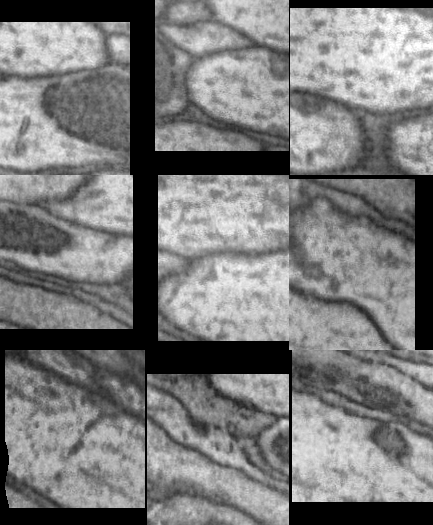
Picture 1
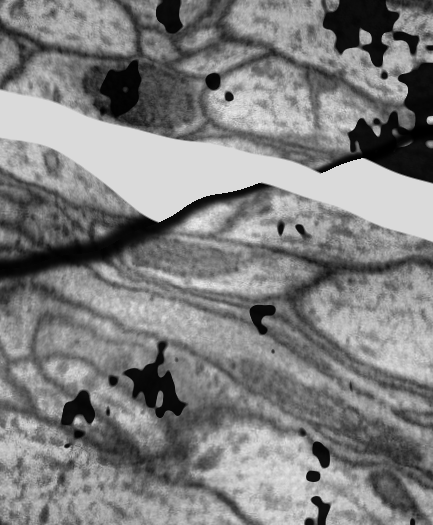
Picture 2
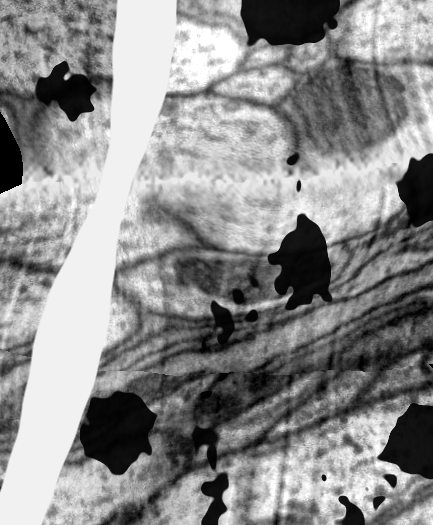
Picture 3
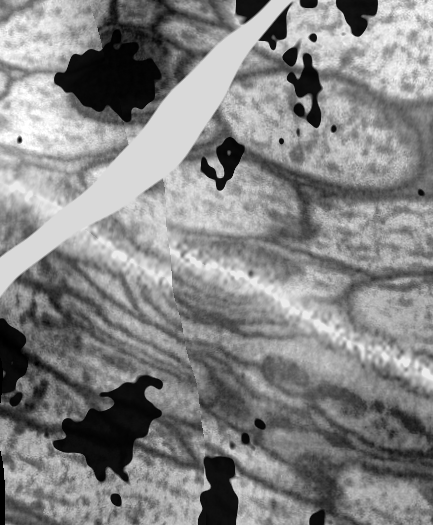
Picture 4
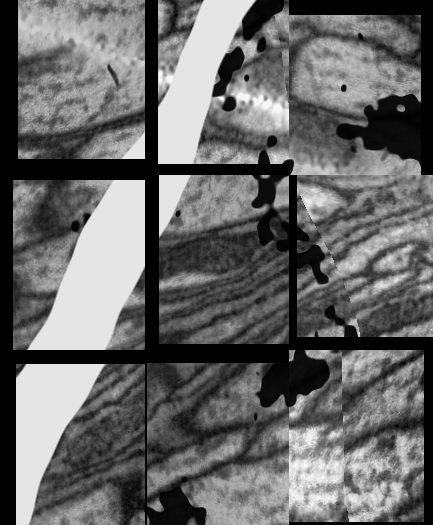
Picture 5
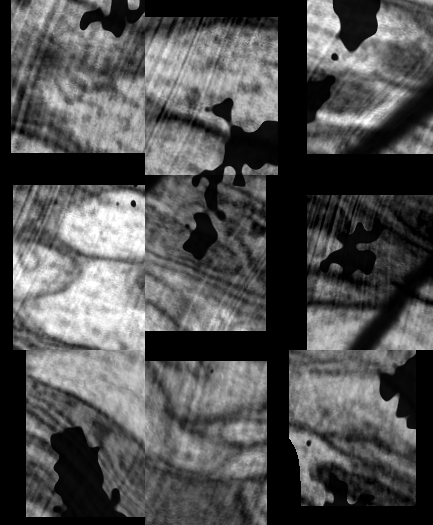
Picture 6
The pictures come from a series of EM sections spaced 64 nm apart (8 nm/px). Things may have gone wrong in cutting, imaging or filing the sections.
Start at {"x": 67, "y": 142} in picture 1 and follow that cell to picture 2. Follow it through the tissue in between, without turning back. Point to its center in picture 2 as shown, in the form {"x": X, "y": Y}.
{"x": 145, "y": 103}

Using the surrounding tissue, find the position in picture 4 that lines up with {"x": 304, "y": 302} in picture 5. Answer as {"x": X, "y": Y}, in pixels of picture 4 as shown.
{"x": 184, "y": 369}

